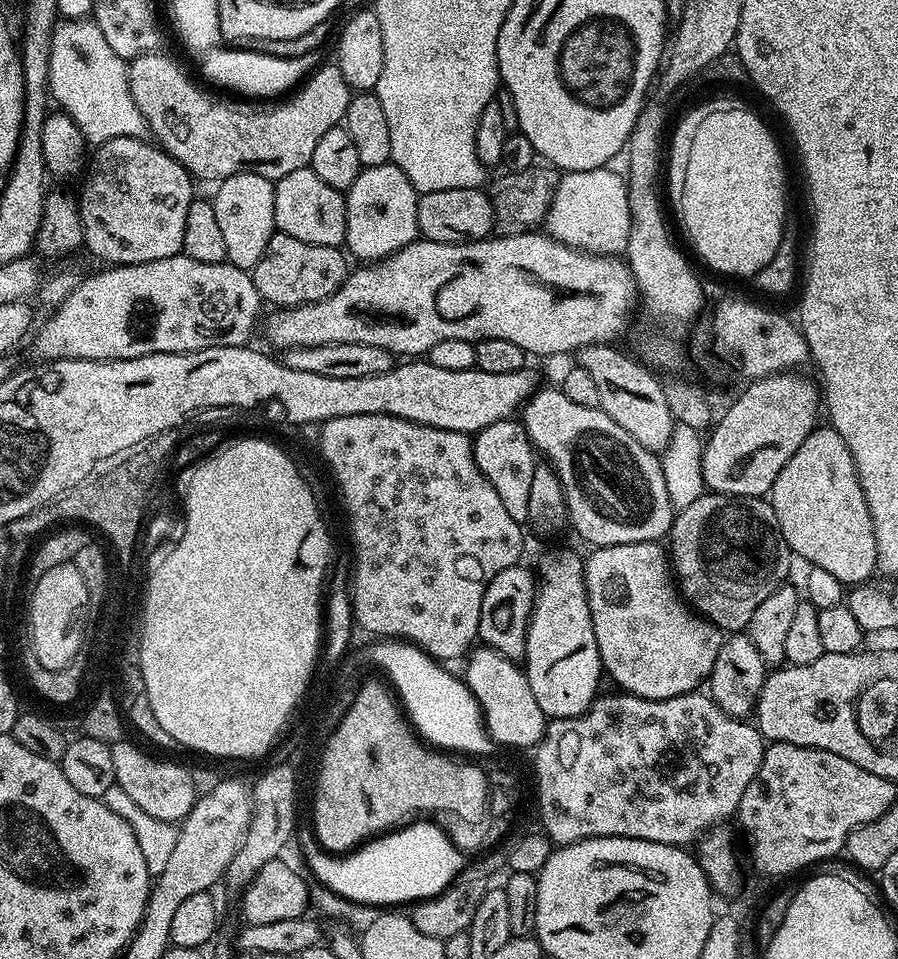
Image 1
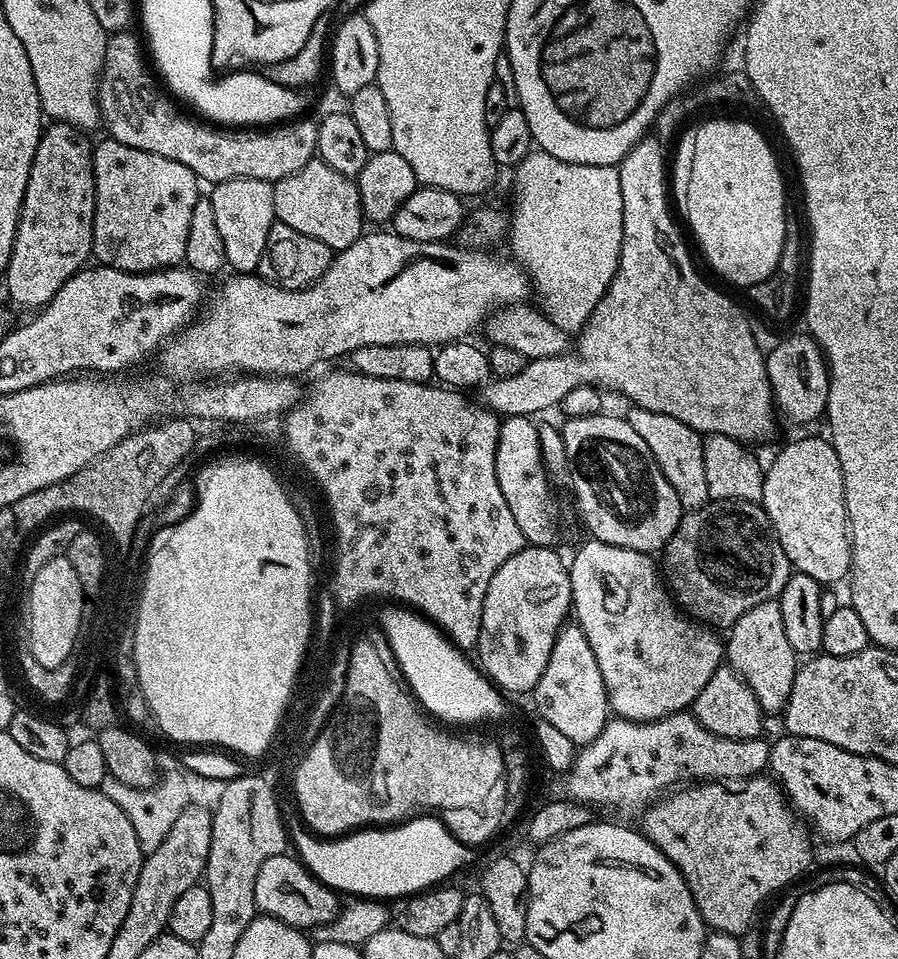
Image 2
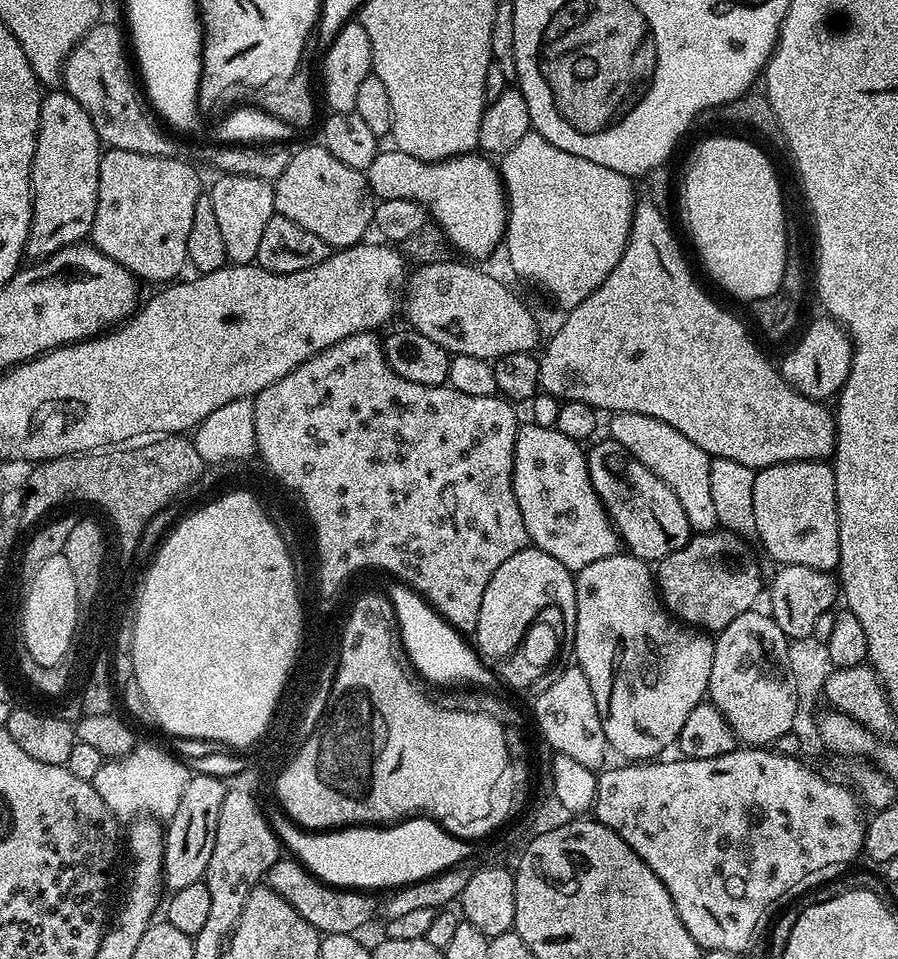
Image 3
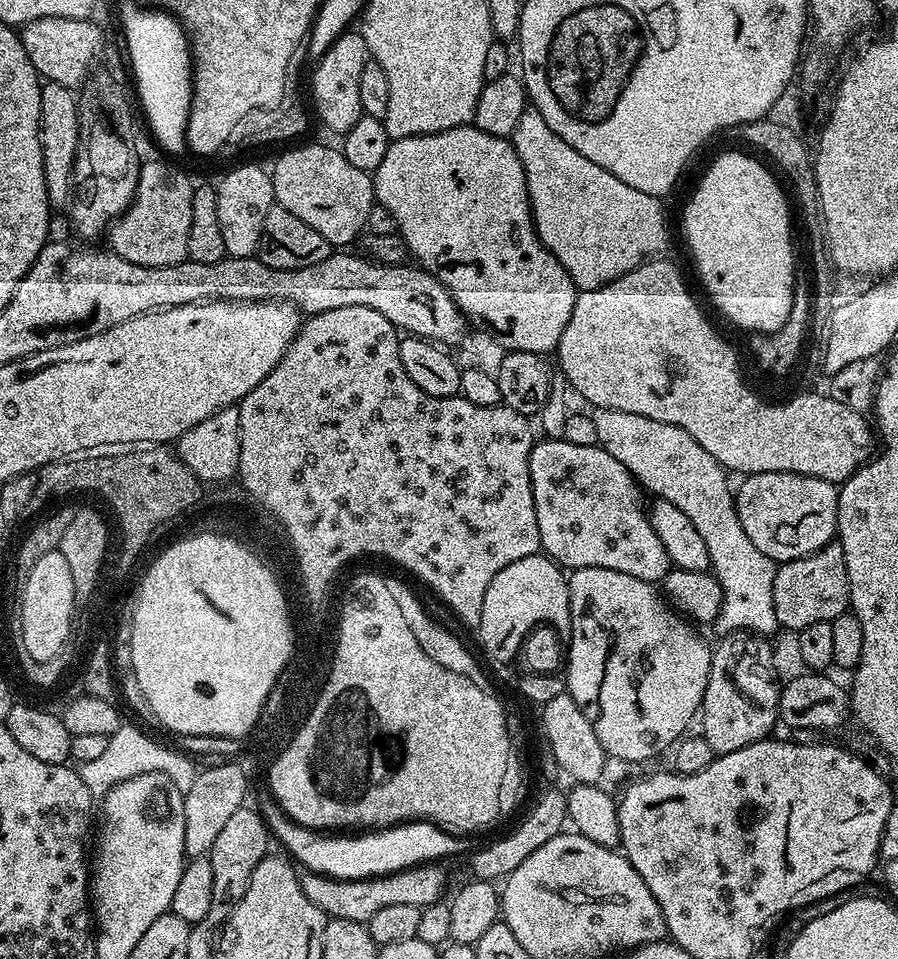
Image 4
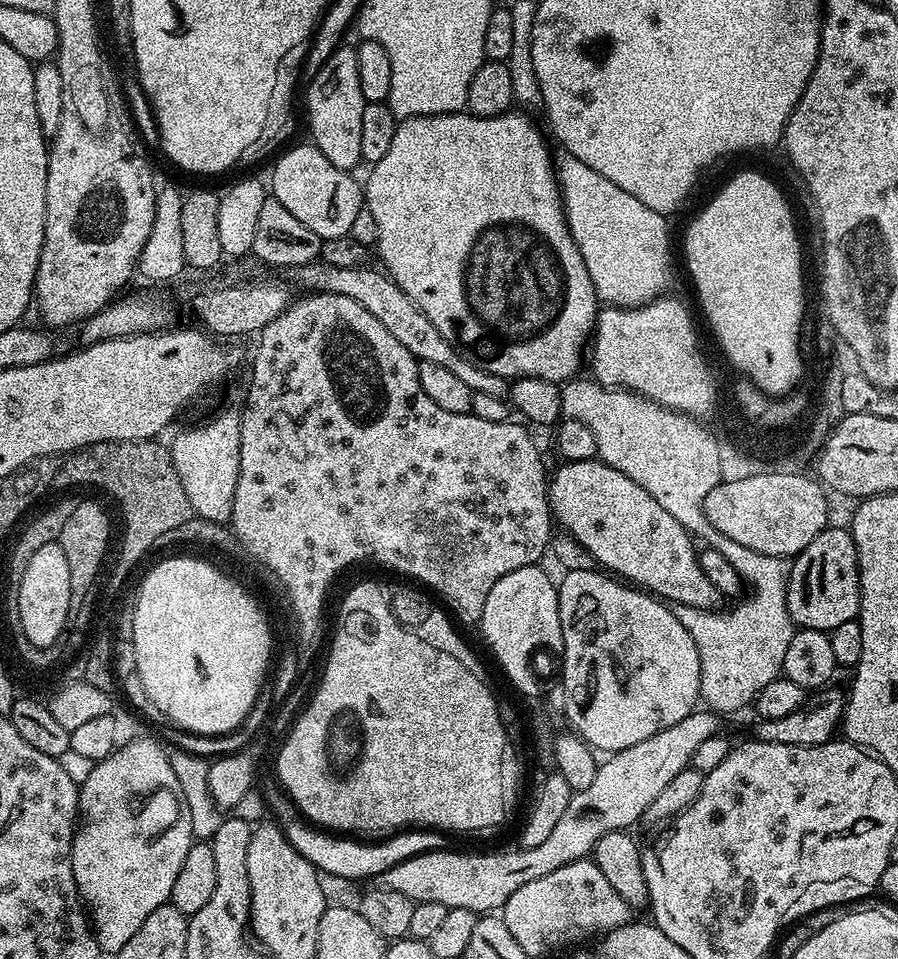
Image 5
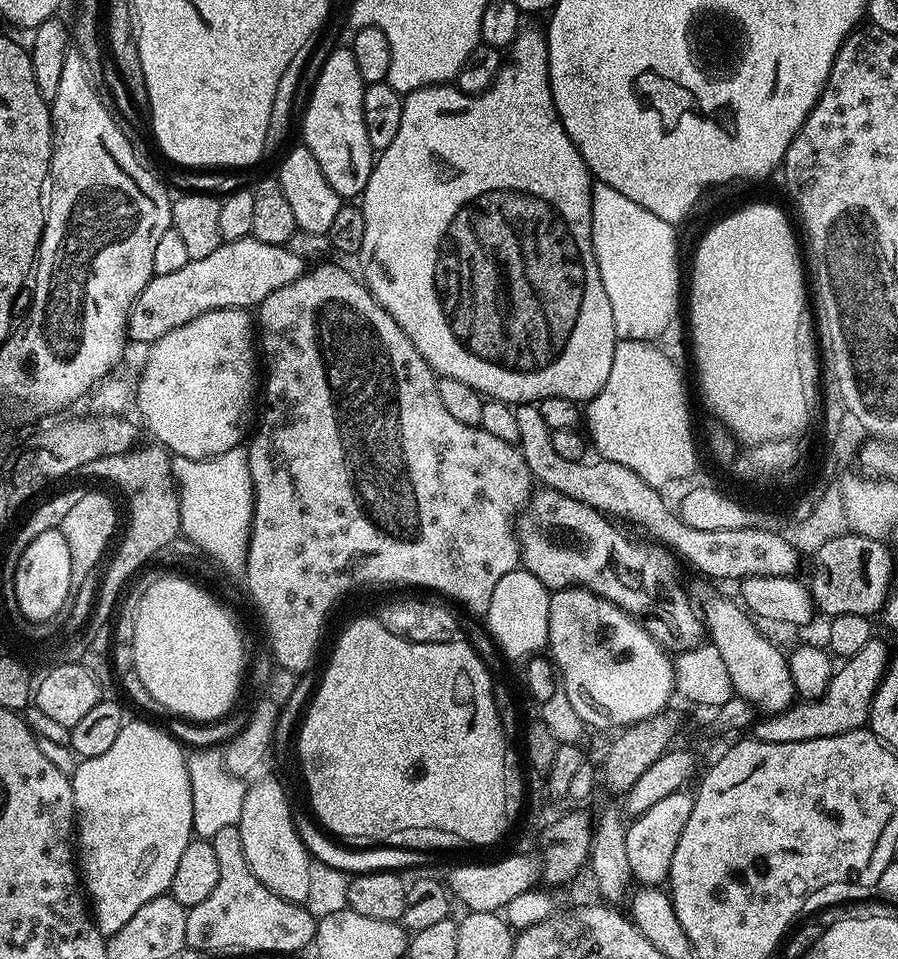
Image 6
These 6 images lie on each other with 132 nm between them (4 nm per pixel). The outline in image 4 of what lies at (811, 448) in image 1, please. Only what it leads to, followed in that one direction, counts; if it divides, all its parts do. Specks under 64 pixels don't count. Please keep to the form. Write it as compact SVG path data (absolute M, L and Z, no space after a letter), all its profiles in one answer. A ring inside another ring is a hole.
M753 472L745 475L744 480L734 492L736 501L736 514L742 522L742 530L750 534L750 542L762 550L772 560L787 562L797 560L803 556L809 556L833 543L837 535L836 530L836 497L837 485L822 478L803 476L793 472Z

